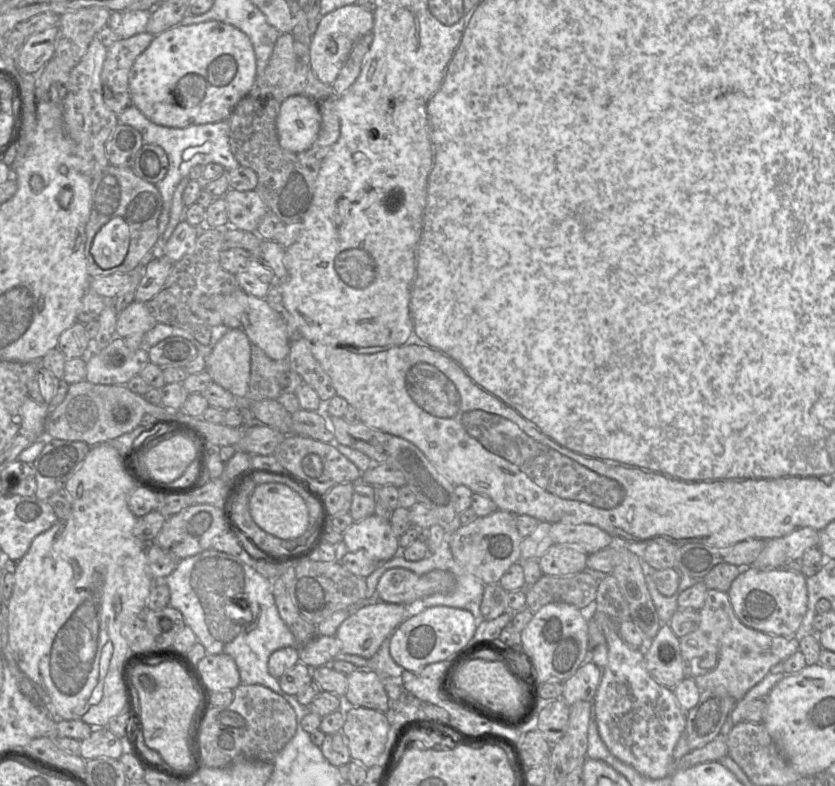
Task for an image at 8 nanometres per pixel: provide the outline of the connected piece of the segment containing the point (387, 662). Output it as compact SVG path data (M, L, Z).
M389 638L381 644L376 654L371 658L340 652L333 661L350 662L358 669L372 670L379 676L389 676L393 679L400 679L404 671L404 668L398 665L390 655Z

